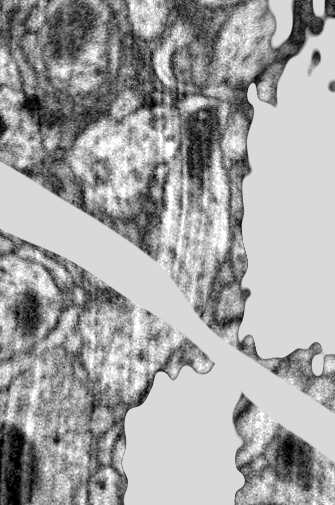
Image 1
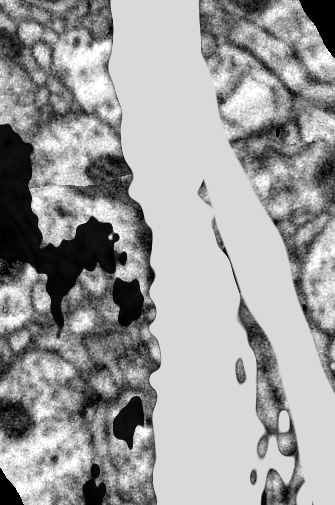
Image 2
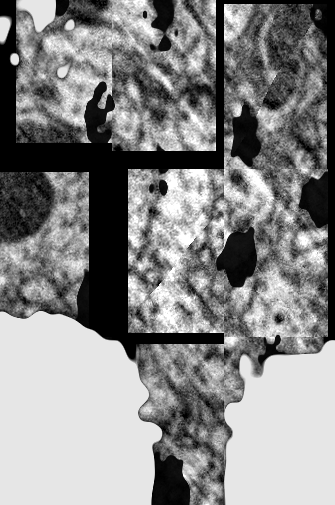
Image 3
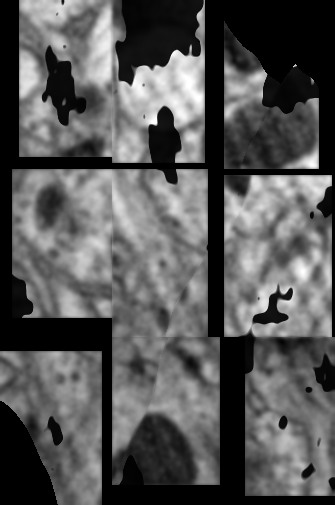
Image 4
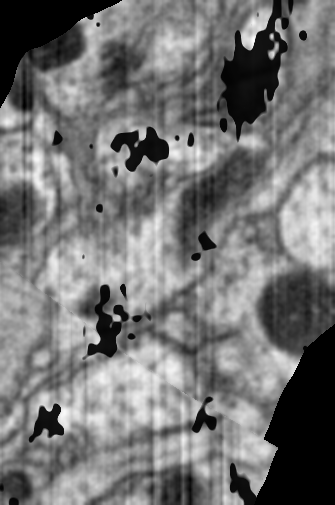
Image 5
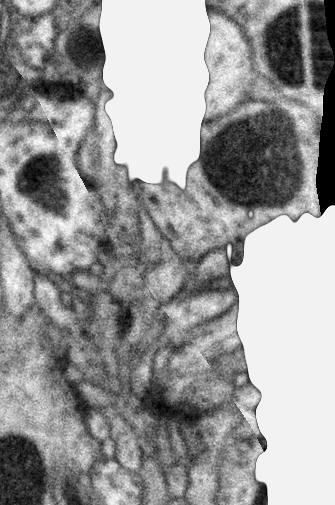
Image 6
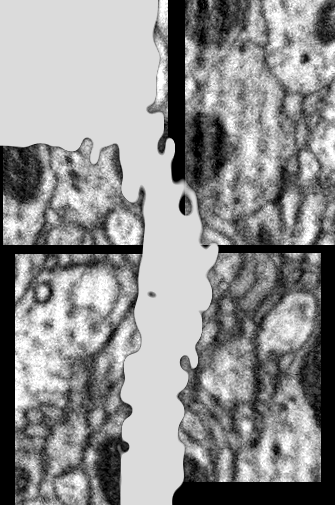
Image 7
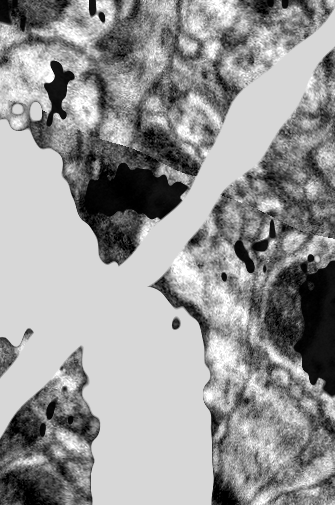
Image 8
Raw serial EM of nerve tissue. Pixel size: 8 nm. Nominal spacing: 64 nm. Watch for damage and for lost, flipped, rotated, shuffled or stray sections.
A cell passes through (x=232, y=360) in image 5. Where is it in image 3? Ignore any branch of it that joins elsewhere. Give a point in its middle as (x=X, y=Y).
(x=39, y=289)

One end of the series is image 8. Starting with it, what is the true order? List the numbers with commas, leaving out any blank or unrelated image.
8, 2, 7, 5, 1, 3, 4, 6

